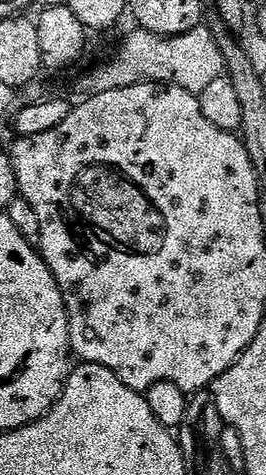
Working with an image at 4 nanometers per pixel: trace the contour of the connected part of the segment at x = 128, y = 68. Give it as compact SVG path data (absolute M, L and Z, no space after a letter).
M200 27L177 37L159 37L140 28L134 32L124 39L123 46L108 65L93 70L91 77L80 79L79 89L83 95L117 91L121 87L143 85L147 81L156 85L176 85L197 95L205 91L213 79L224 76L221 47L217 47L217 39L213 39L210 28Z

